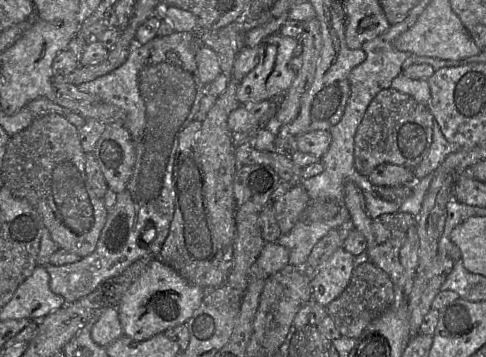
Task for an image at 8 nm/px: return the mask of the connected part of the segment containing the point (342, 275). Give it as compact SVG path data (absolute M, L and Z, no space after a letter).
M338 248L310 277L312 301L326 307L345 290L354 269L354 255Z

